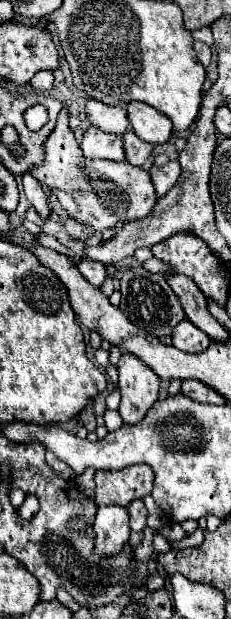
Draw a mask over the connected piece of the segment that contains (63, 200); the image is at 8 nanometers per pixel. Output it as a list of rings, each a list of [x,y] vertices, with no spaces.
[[[61,110],[59,115],[56,128],[48,136],[48,142],[44,142],[44,162],[34,166],[30,174],[50,188],[71,218],[94,228],[96,232],[104,232],[118,222],[144,218],[156,204],[156,192],[150,174],[144,168],[132,166],[128,162],[84,158],[72,130],[68,128],[68,112]]]

